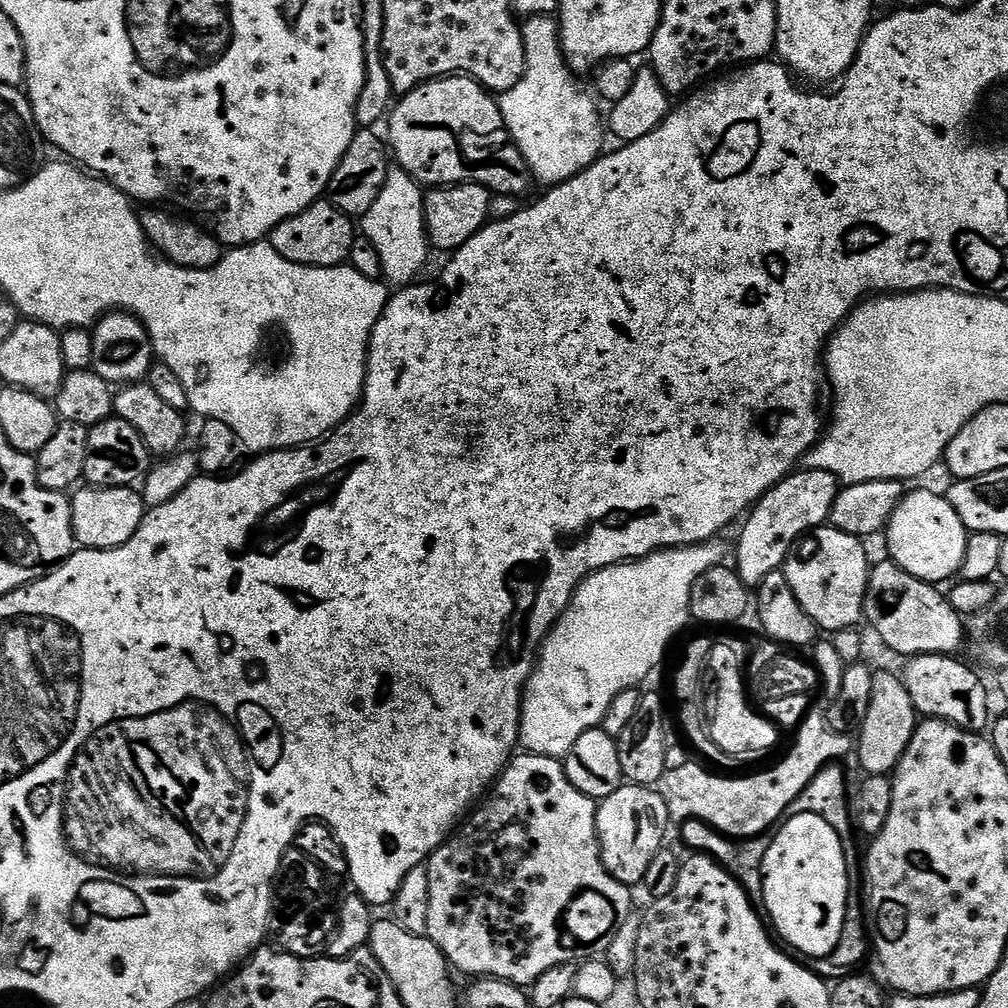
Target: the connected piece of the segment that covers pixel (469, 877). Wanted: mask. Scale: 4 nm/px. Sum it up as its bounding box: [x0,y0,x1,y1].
[426,755,634,986]

